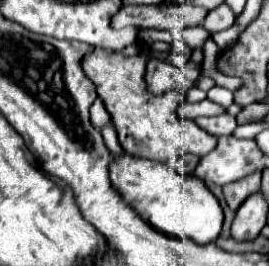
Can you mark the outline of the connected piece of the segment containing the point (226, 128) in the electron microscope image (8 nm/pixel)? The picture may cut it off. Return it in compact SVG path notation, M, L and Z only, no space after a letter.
M224 113L224 115L216 115L216 117L198 117L196 123L208 131L214 137L222 137L222 135L232 135L234 129L238 127L236 117Z

